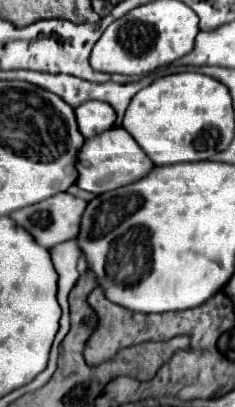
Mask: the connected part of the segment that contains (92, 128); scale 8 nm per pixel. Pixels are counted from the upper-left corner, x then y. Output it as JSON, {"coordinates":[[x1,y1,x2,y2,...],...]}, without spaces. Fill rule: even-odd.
{"coordinates":[[86,101,80,107,76,107,76,119,80,133,88,139,114,127,116,111,104,101]]}

